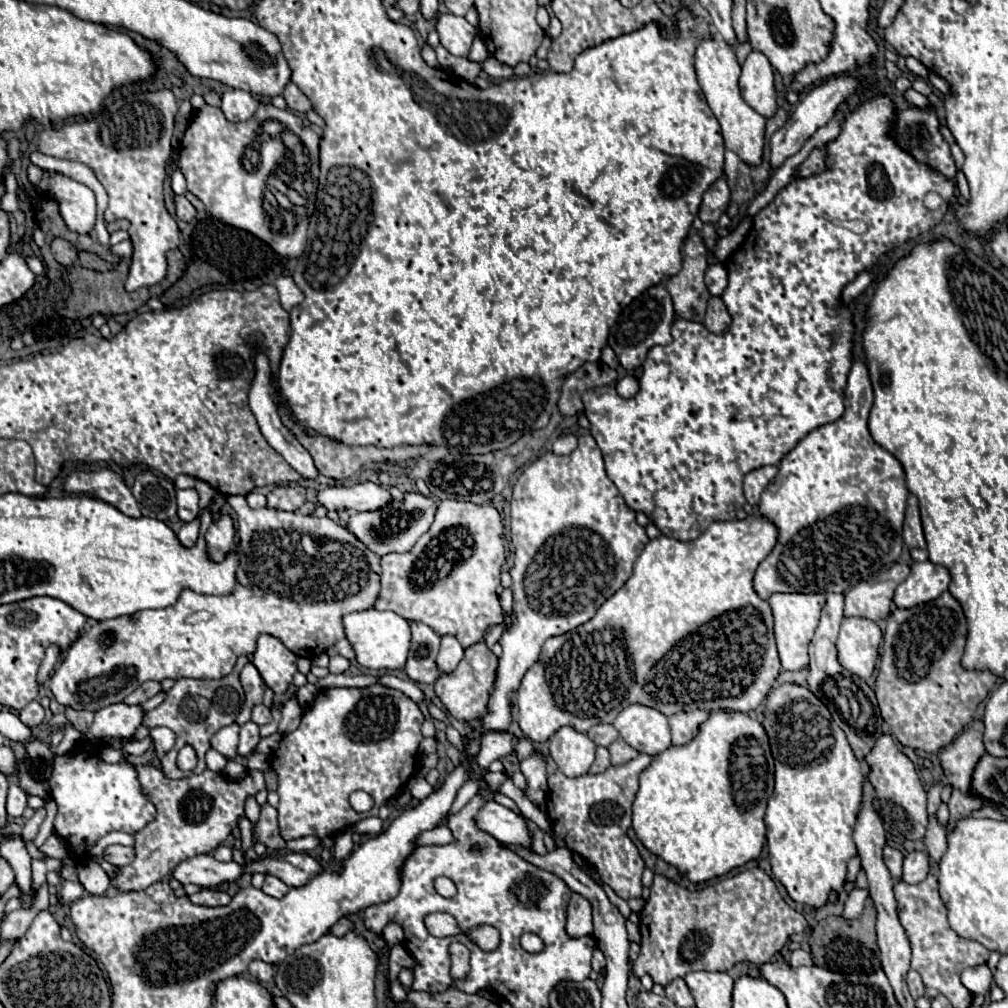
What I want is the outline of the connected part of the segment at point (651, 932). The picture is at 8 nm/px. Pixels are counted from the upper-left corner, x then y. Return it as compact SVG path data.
M761 867L745 869L701 891L689 891L665 879L663 875L655 875L655 881L651 885L651 897L641 911L639 923L641 953L631 963L633 975L635 977L649 975L653 983L665 987L675 977L685 977L689 971L729 971L735 963L741 961L751 961L759 965L771 961L781 951L785 941L793 933L803 933L805 927L807 927L805 917L787 905L775 881Z

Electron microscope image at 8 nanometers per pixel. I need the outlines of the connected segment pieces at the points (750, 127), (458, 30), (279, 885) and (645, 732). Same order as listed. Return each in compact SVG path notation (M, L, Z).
M707 39L701 41L697 51L695 51L695 71L697 71L697 81L701 85L701 91L717 117L725 147L733 151L743 163L751 167L759 167L763 159L763 141L765 141L765 119L753 111L741 97L737 79L741 75L741 67L735 59L733 49L723 41L723 39Z
M451 13L439 15L435 19L435 31L439 33L441 45L455 57L467 57L471 41L473 41L473 31L475 27L465 19L457 17Z
M267 875L265 883L263 883L263 893L271 895L271 897L283 897L289 891L289 887L275 875Z
M629 705L613 721L621 739L639 753L651 757L663 753L671 745L669 723L663 713L645 705Z

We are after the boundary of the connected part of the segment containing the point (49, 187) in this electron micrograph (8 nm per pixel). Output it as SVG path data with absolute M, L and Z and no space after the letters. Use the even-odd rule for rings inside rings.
M45 173L41 179L41 187L53 195L59 203L59 213L69 231L75 233L93 233L97 219L95 193L61 173Z

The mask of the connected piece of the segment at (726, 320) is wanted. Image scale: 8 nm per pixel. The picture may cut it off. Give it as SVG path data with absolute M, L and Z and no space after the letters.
M711 297L709 299L709 307L705 313L705 321L703 325L711 331L711 333L725 333L731 325L731 315L727 313L725 303L721 301L721 297Z

